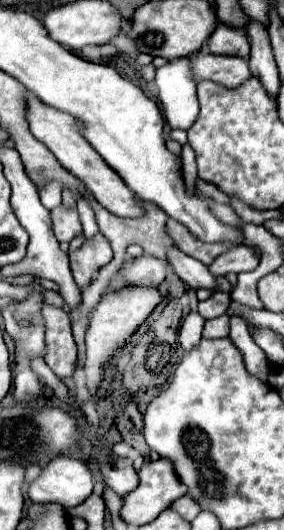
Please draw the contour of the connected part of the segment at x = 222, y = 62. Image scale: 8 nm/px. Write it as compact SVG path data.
M198 54L192 62L192 68L194 80L212 80L226 88L236 88L252 76L248 60L240 56Z

